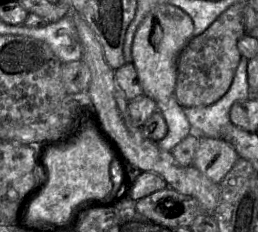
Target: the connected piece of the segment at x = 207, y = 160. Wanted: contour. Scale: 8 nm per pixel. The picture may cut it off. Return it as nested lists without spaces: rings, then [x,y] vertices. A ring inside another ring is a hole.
[[[200,136],[193,166],[219,184],[238,159],[236,150],[221,138]]]

